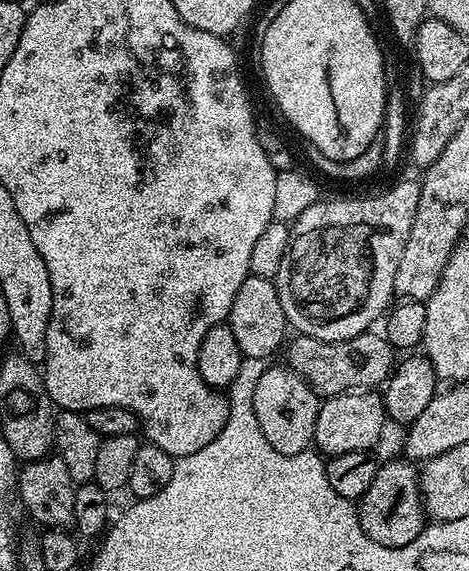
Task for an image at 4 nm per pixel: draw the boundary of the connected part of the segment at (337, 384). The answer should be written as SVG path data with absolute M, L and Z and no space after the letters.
M374 330L361 332L359 336L354 336L350 340L321 340L320 338L312 338L301 334L295 335L293 338L294 341L292 341L293 339L289 341L289 344L291 343L290 349L288 349L289 344L285 349L285 352L287 351L285 363L319 398L338 396L341 392L377 389L389 380L391 371L396 364L395 353L392 351L385 335L378 333L377 336Z

